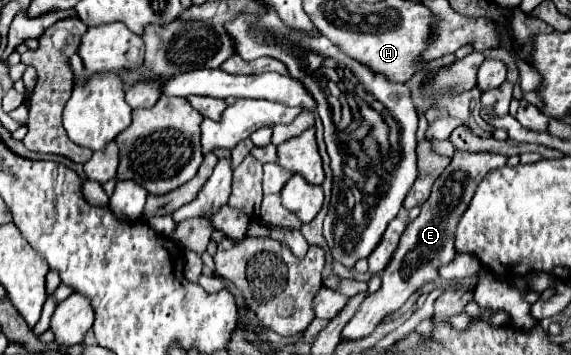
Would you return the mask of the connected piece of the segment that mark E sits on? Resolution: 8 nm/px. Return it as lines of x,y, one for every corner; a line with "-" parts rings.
455,152
451,164
443,170
443,174
437,178
433,184
429,200
421,206
421,214
407,226
403,232
397,250
393,252
391,262
387,268
381,272
383,284
377,292
373,292
357,310
357,314
349,320
349,324
343,328
343,338
361,338
373,332
373,328
387,316
389,312
395,312
401,308
407,298
417,292
423,284
435,282
439,278
439,268
449,264
457,250
455,250
455,232
461,216
469,208
469,202
475,194
477,184
481,178
495,168
505,166
507,158
501,154
491,154
491,152
481,152
481,154
469,154
469,152

